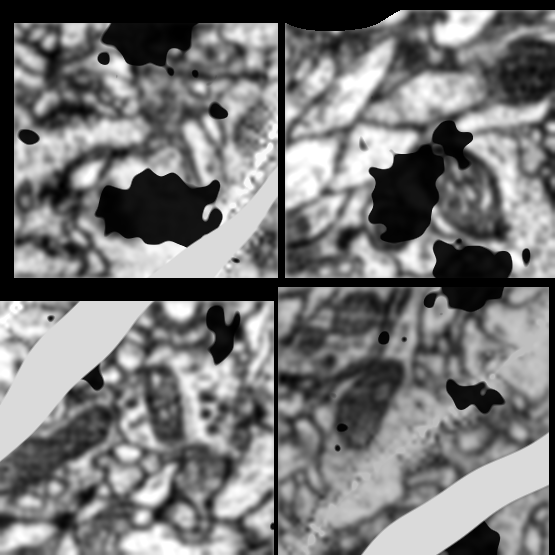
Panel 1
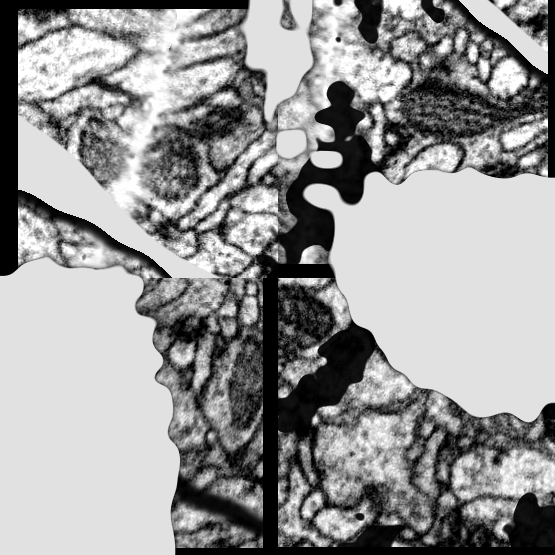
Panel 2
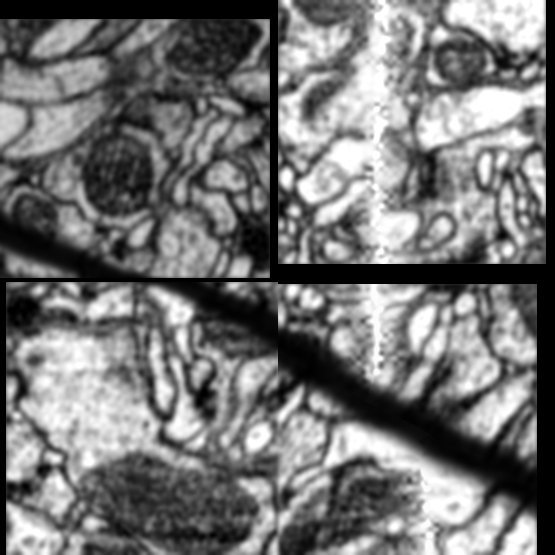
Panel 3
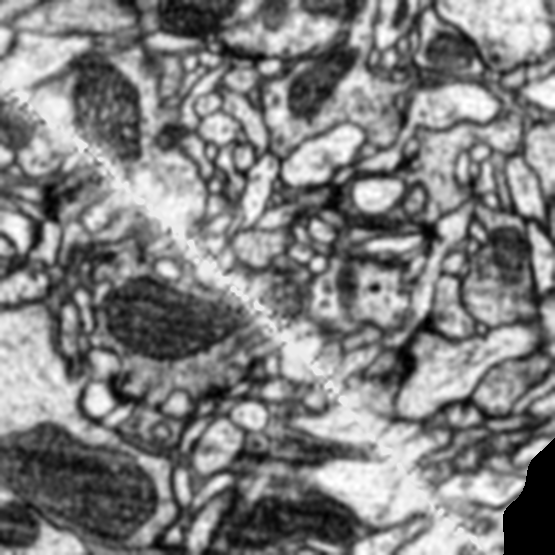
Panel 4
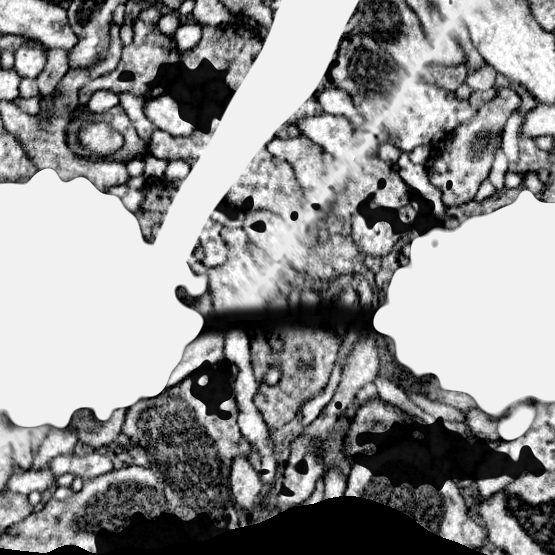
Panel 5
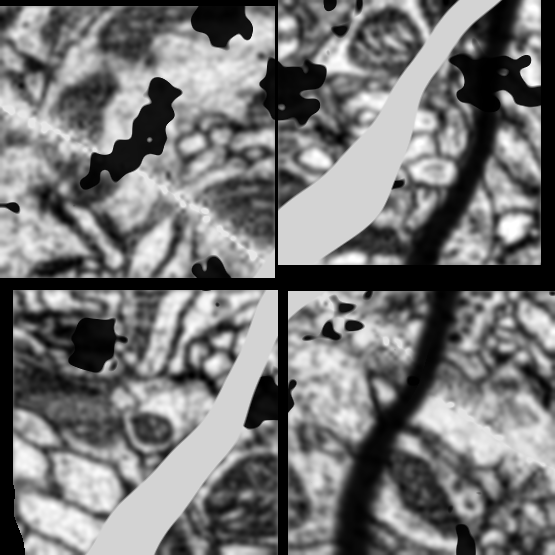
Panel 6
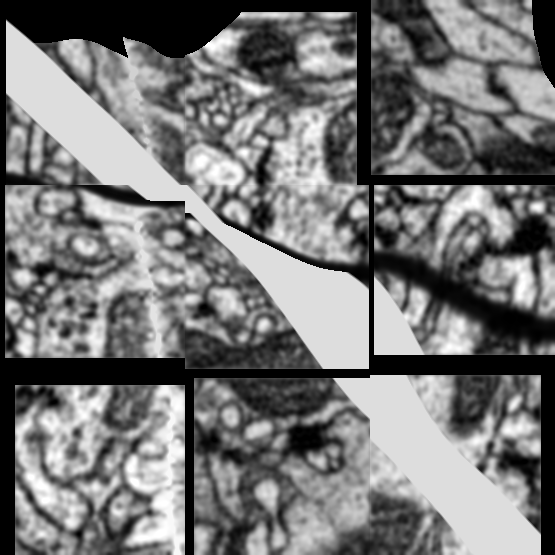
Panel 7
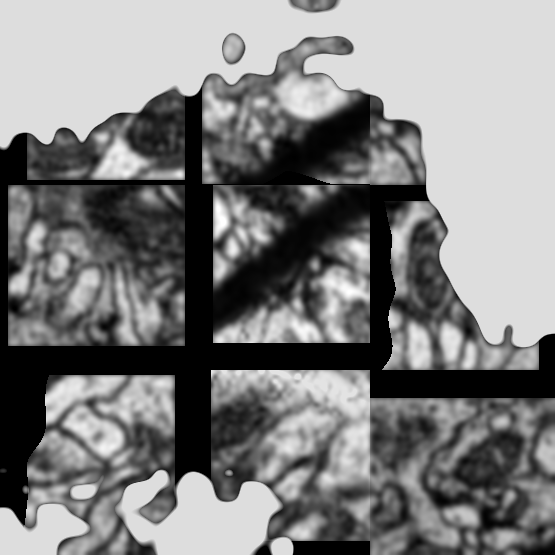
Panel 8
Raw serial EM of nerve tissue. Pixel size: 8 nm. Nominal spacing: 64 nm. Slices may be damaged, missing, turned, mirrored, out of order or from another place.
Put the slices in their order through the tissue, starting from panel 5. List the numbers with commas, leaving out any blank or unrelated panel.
5, 8, 2, 3, 4, 1, 7, 6

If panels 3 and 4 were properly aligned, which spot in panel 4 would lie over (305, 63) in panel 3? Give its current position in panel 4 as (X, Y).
(302, 51)

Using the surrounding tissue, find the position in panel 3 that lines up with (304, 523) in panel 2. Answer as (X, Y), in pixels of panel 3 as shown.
(285, 190)

